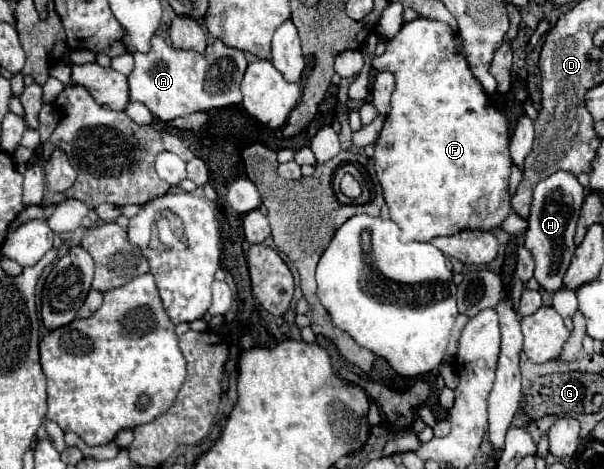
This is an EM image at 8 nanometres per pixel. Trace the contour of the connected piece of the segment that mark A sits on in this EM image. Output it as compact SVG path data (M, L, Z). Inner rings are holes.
M152 37L152 49L142 55L134 55L136 67L128 75L130 101L138 101L150 109L160 121L174 121L198 111L216 107L228 107L242 103L240 81L248 67L248 61L240 49L226 47L222 41L214 41L206 47L206 53L194 49L174 49L162 37Z

